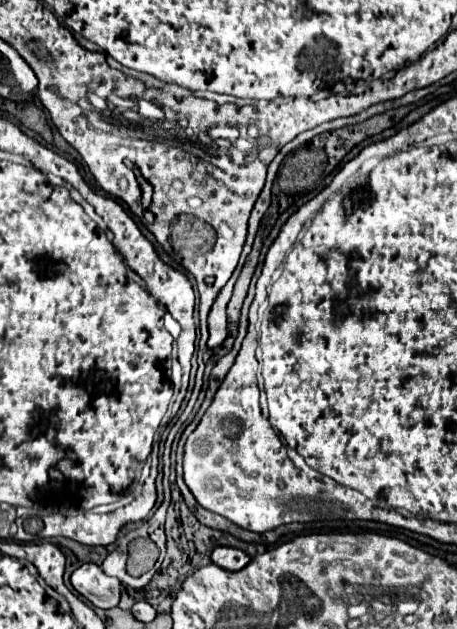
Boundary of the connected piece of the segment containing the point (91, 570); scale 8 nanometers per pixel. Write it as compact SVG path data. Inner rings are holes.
M86 563L78 567L72 573L70 583L80 595L84 595L92 605L100 609L112 609L120 601L122 583L116 577L106 575L96 563Z

